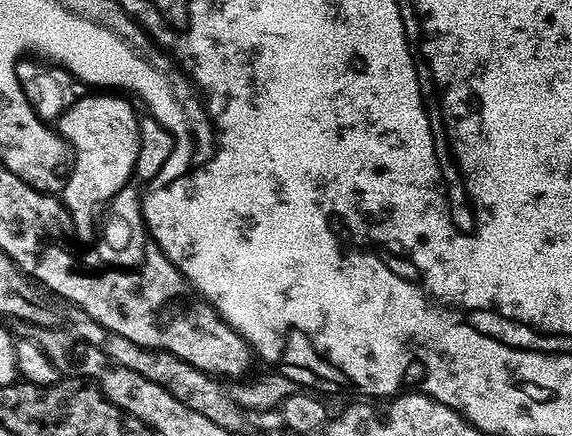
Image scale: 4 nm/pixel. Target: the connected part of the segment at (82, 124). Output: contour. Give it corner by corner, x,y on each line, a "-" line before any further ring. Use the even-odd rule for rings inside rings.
99,94
103,96
82,95
79,100
68,105
58,122
56,131
66,141
72,151
72,168
66,177
61,193
64,207
71,216
73,232
79,241
89,242
95,236
97,216
107,203
110,203
119,189
128,185
134,175
140,142
140,117
126,97
117,94

